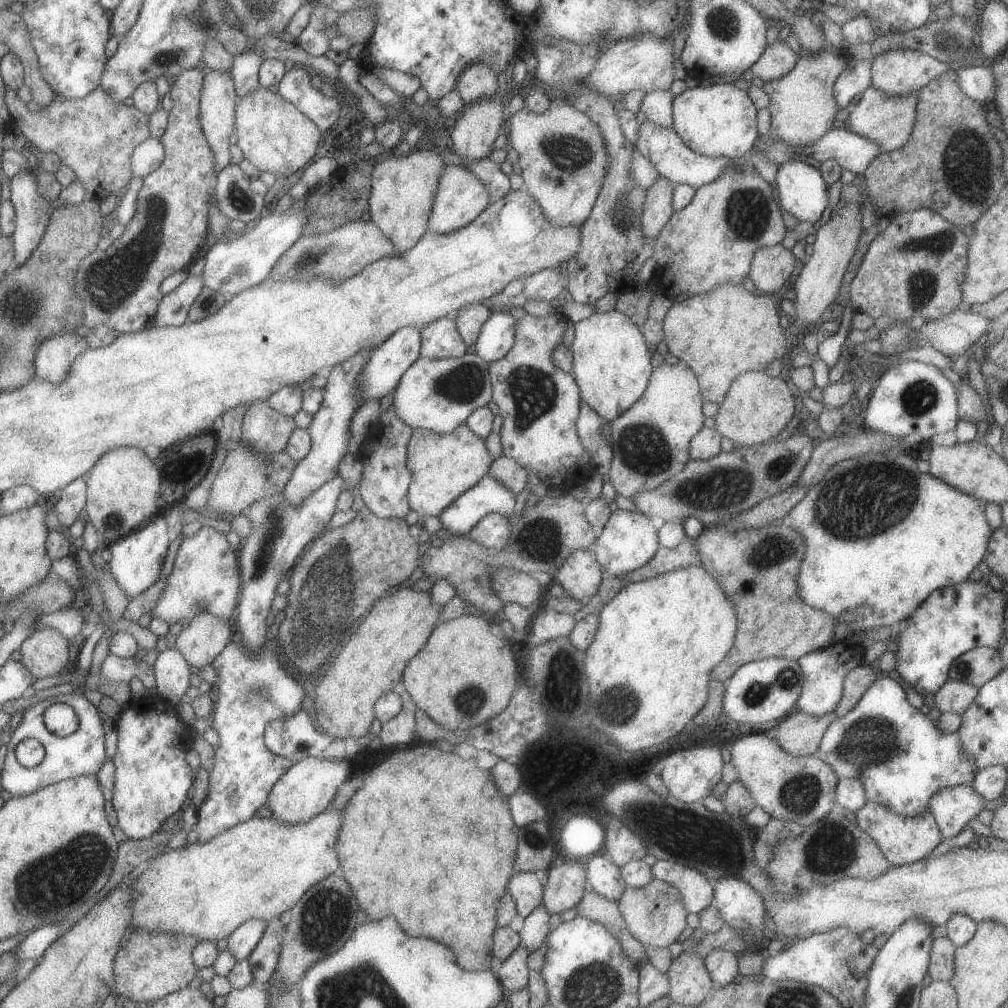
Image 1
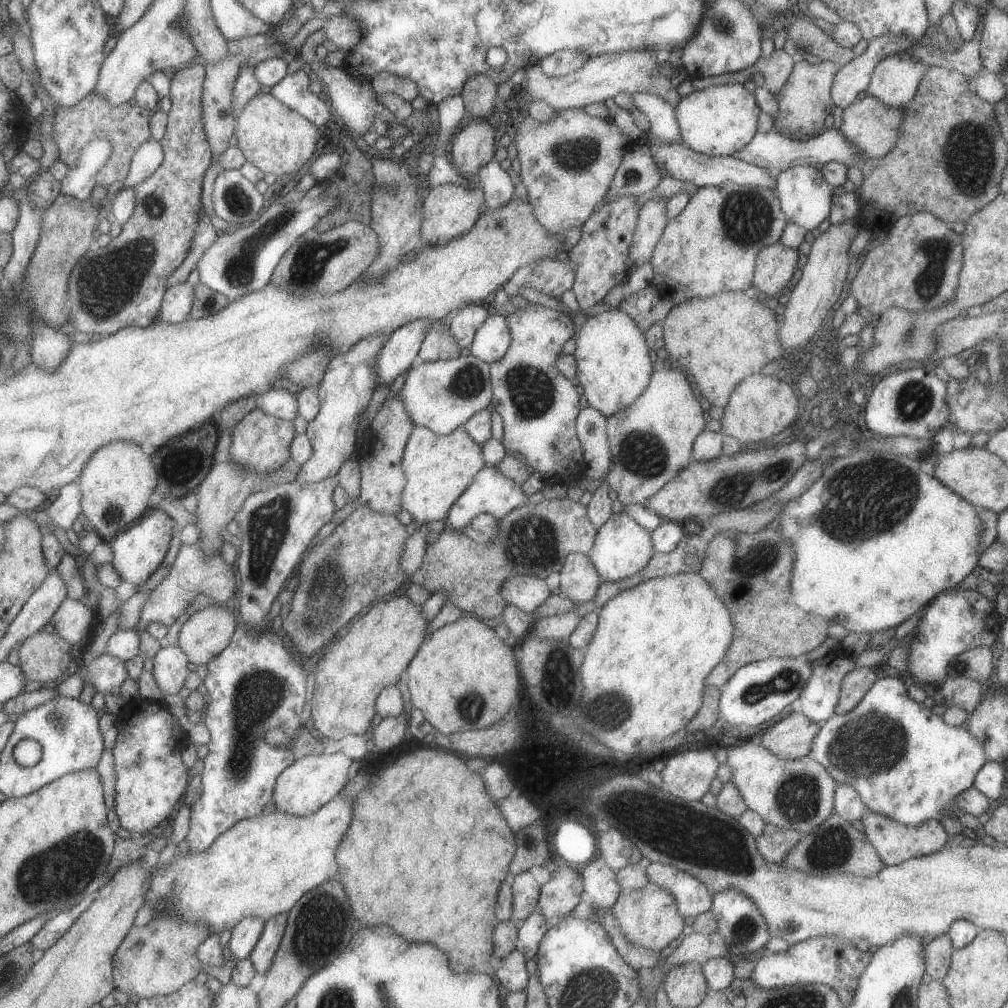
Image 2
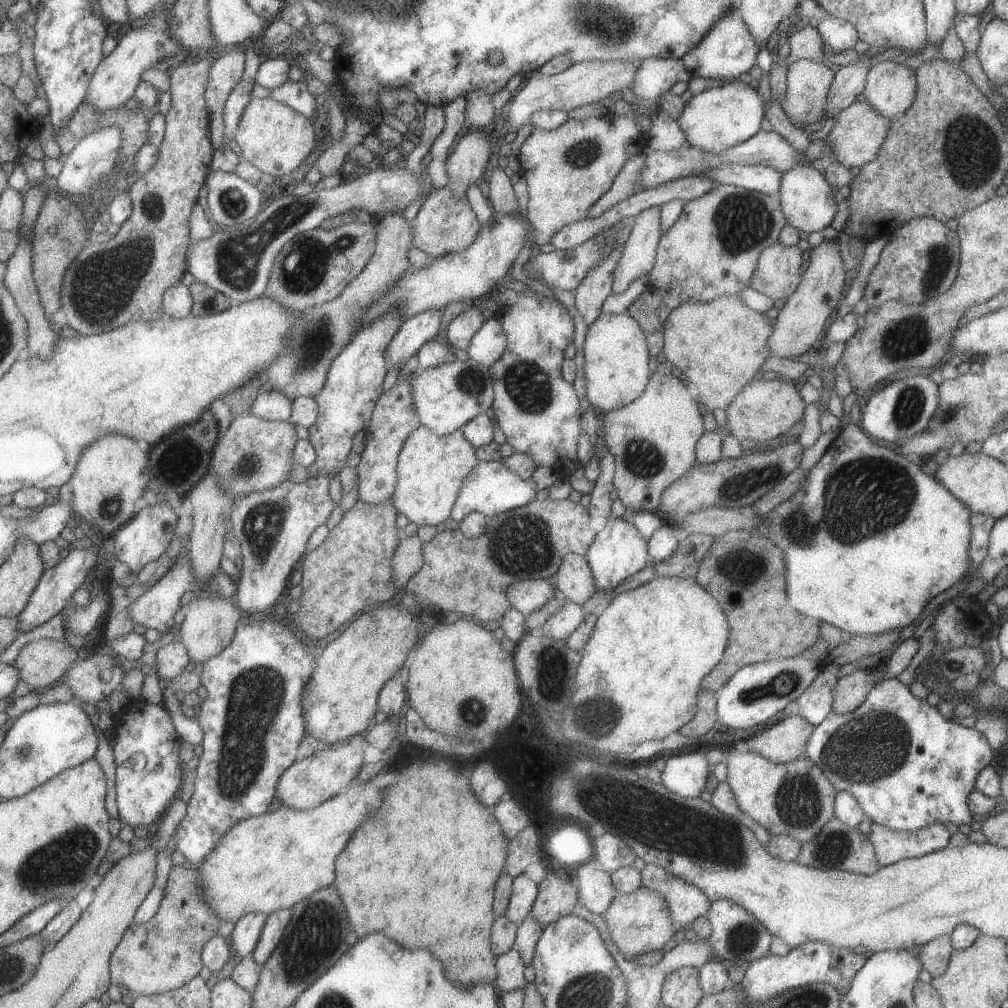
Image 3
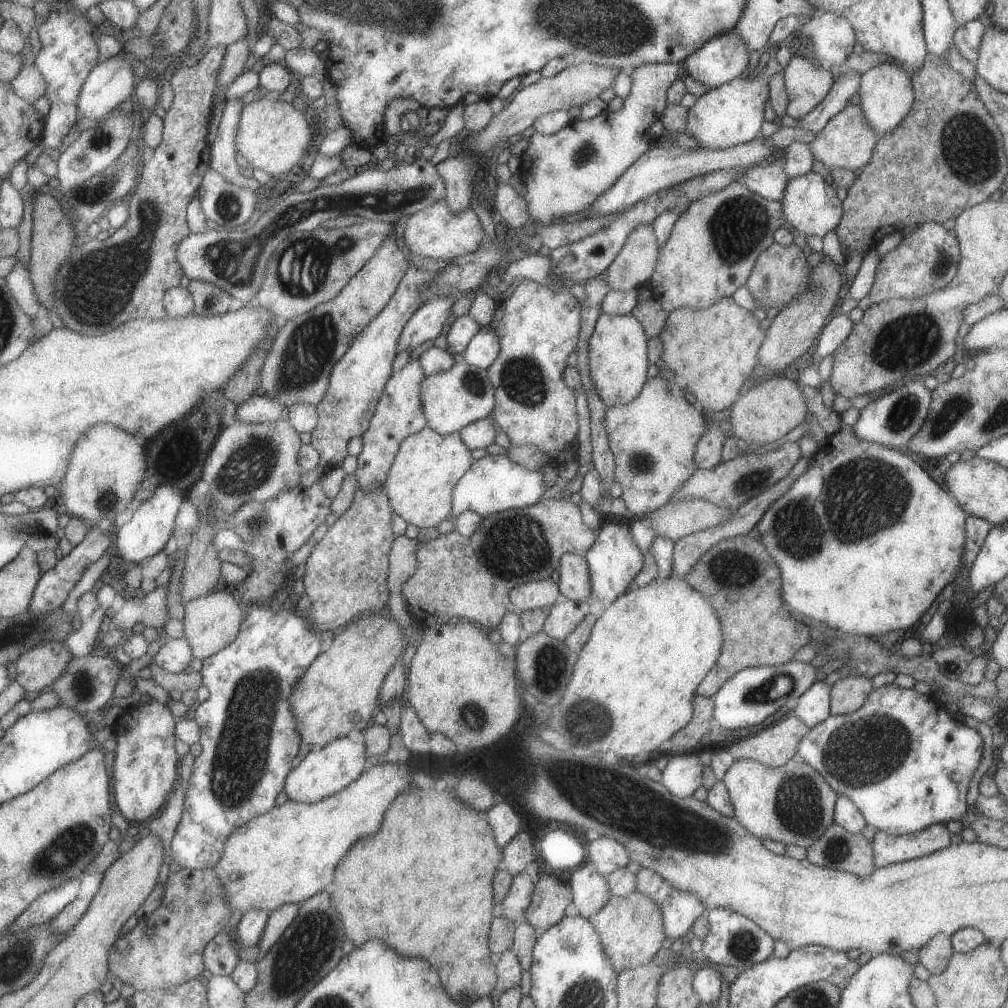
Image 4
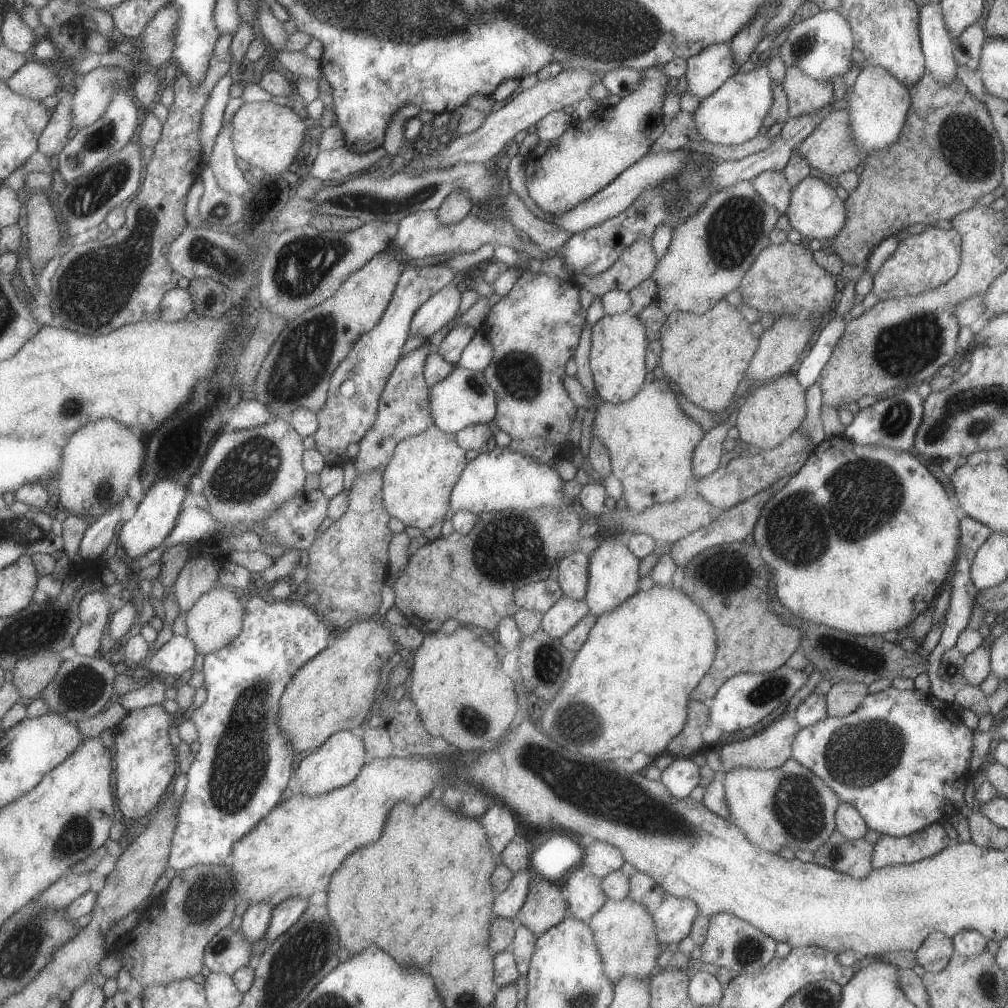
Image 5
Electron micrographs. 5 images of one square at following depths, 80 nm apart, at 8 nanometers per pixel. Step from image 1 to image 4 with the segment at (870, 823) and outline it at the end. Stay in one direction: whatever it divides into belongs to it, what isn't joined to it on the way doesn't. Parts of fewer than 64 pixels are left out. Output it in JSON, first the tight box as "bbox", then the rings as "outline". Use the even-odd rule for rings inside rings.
{"bbox":[872,823,951,867],"outline":[[[937,823],[904,835],[890,835],[876,830],[872,842],[874,866],[884,867],[916,859],[951,845],[944,823]]]}

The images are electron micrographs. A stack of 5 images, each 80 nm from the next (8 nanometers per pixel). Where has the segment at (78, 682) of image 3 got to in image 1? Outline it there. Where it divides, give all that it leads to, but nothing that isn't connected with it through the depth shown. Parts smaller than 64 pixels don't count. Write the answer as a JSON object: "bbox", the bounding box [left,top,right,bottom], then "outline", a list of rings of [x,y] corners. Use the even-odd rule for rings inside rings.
{"bbox":[100,653,155,688],"outline":[[[110,653],[101,662],[100,672],[101,677],[110,681],[128,683],[131,678],[136,677],[149,688],[155,686],[155,683],[153,684],[154,670],[151,670],[144,660],[135,660],[135,657],[122,659]]]}

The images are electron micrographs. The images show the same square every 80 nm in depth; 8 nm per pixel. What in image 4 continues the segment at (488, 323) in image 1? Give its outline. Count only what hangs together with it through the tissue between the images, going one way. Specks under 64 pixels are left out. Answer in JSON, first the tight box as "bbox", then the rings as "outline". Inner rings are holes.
{"bbox":[463,325,500,369],"outline":[[[483,325],[470,339],[463,353],[464,361],[486,369],[497,358],[500,342],[491,325]]]}

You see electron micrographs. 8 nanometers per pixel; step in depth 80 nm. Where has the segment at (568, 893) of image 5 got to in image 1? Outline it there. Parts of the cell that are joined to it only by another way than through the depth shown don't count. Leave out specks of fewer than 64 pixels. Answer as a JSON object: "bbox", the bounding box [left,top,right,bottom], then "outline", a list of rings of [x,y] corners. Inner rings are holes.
{"bbox":[585,852,626,901],"outline":[[[599,852],[585,861],[587,889],[595,891],[610,901],[618,901],[626,884],[620,875],[620,867],[606,853]]]}

